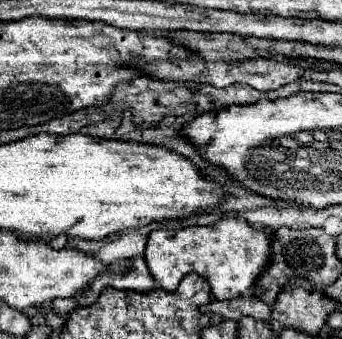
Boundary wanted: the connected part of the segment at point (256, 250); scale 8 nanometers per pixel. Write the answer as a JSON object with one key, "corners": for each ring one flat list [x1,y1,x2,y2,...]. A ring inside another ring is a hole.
{"corners":[[222,217,212,227,184,227,178,231,152,231,146,245,146,263,156,283,166,291,176,291,182,277,198,273,210,281,212,295,218,301,234,299,262,275,270,259,270,235,252,229,242,217]]}

